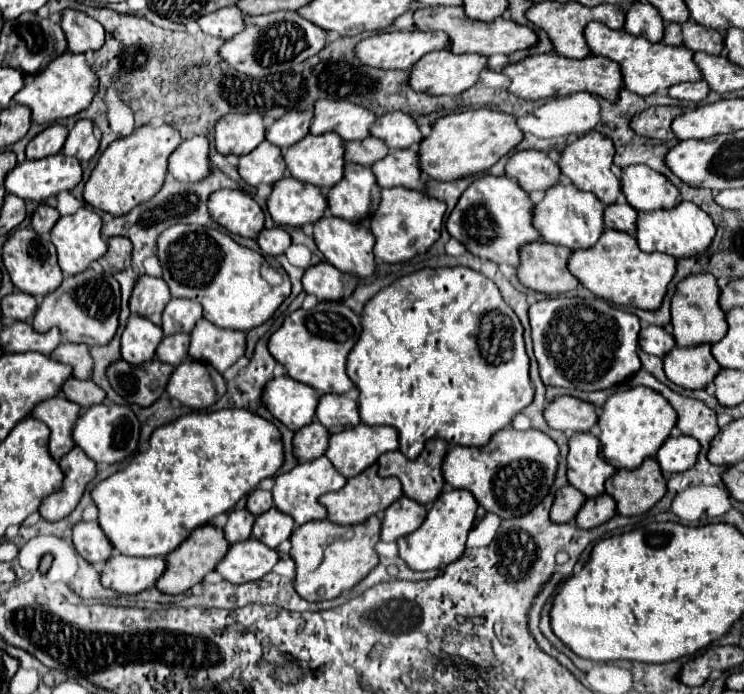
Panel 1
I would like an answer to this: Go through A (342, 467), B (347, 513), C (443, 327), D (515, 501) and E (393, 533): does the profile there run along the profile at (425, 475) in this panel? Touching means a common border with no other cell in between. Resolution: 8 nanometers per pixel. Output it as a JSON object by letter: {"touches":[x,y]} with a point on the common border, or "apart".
{"A":{"touches":[384,452]},"B":{"touches":[390,476]},"C":{"touches":[423,448]},"D":{"touches":[441,467]},"E":{"touches":[415,501]}}

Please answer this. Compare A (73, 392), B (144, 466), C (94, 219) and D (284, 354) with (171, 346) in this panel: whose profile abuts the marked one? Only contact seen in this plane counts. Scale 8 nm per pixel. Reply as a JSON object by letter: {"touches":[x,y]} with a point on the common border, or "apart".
{"A":"apart","B":"apart","C":"apart","D":"apart"}

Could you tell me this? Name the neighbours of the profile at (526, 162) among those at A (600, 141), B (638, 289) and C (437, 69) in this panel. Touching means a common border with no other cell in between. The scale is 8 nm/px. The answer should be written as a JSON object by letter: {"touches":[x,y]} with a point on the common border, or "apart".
{"A":{"touches":[559,168]},"B":"apart","C":"apart"}

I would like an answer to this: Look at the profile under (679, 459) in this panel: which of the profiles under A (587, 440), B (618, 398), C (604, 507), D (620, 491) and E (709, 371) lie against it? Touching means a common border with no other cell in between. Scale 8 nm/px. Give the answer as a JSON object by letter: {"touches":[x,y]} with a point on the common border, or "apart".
{"A":"apart","B":{"touches":[663,443]},"C":"apart","D":{"touches":[658,463]},"E":"apart"}

